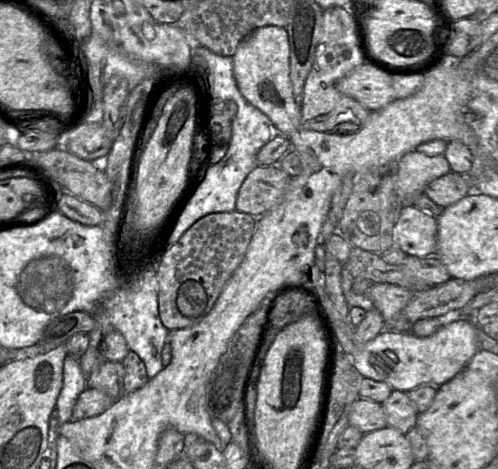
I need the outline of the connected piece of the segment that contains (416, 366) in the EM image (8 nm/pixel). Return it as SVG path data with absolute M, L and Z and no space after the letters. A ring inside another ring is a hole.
M460 318L429 337L384 329L373 340L360 344L360 350L354 356L354 365L364 378L385 382L393 390L409 392L426 385L440 387L450 381L480 349L477 326L470 318Z

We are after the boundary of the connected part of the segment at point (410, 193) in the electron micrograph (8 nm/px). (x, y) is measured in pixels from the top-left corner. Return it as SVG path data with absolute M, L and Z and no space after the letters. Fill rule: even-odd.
M417 150L402 156L398 169L398 194L403 207L415 205L415 199L424 193L433 180L451 171L444 155L428 156Z

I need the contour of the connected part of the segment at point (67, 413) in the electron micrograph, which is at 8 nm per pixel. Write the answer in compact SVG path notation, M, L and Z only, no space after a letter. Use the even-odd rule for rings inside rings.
M67 355L63 366L63 386L56 401L59 427L72 420L72 411L79 395L87 387L79 359Z

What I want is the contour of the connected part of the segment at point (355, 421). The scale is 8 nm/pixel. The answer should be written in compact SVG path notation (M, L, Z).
M359 398L350 408L349 425L367 434L388 426L382 404Z

